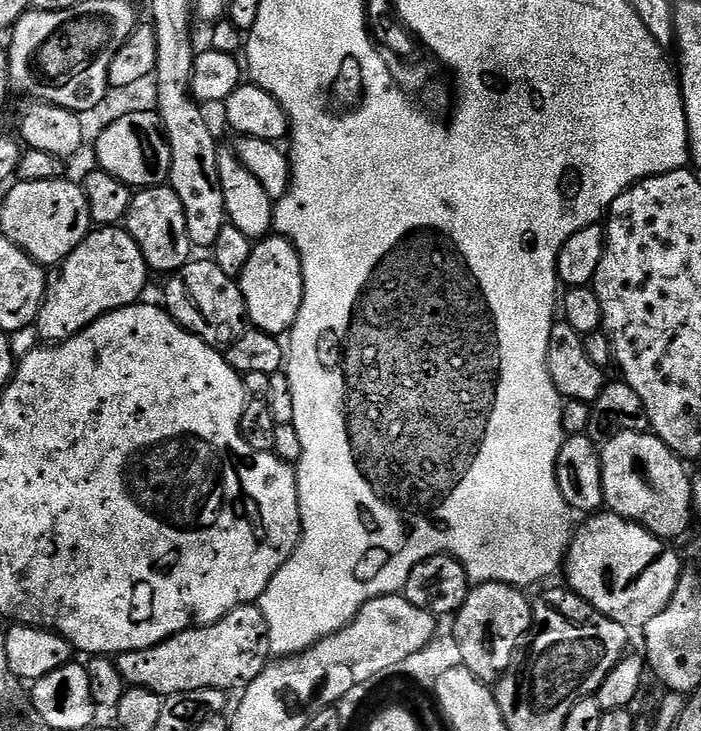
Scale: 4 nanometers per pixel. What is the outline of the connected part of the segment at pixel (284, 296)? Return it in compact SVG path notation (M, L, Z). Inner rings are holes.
M269 234L255 241L250 262L246 262L238 283L251 327L280 338L295 325L298 310L304 307L304 261L302 253L287 236Z

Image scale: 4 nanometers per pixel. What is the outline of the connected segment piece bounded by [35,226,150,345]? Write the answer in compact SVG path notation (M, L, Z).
M100 226L89 232L87 238L59 265L58 271L60 277L44 293L44 305L40 307L35 322L41 341L49 345L61 344L64 340L74 338L74 334L78 334L107 312L137 303L143 297L140 295L148 284L148 276L150 277L150 269L142 258L142 250L138 250L132 235L120 226Z

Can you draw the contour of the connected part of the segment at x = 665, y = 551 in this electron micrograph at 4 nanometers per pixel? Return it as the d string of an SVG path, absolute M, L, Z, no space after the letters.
M607 510L587 517L588 524L575 529L572 543L568 546L568 555L562 565L562 576L565 576L567 587L577 592L581 598L594 610L606 614L614 622L629 630L643 630L654 618L666 608L678 581L682 575L680 556L660 537L647 532L641 524L634 524L631 520L624 520L615 512Z

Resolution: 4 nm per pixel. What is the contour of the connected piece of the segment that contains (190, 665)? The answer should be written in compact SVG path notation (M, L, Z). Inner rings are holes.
M244 604L216 624L188 628L152 648L119 653L115 661L125 685L145 688L162 697L203 688L239 689L258 678L270 663L266 618L256 604Z

